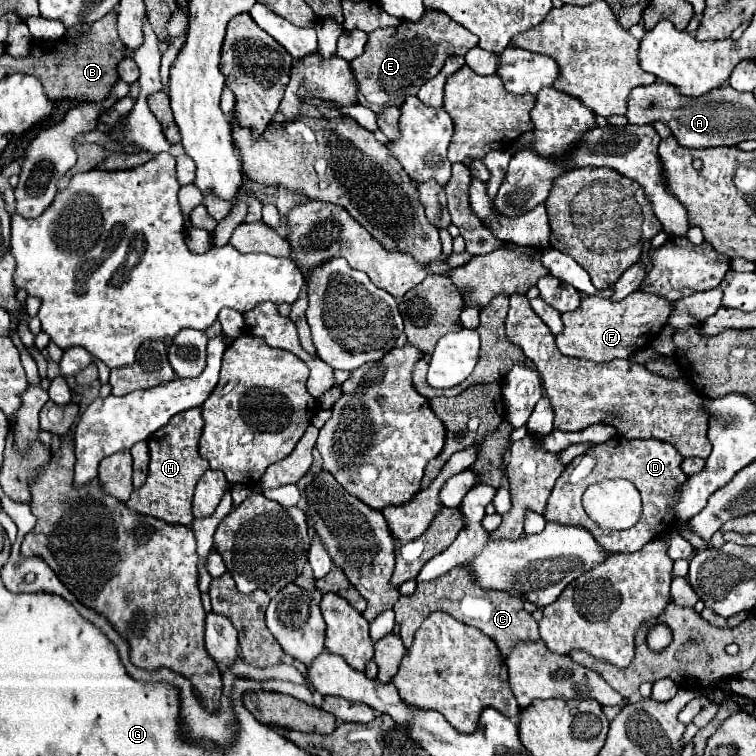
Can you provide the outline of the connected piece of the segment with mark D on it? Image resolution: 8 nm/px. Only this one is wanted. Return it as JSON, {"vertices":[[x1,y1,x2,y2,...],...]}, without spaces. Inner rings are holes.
{"vertices":[[614,437,606,443,594,445,586,454,578,456,572,460,570,465,566,465,564,473,558,477,548,507,546,507,546,521,558,521,562,525,580,525,586,527,594,539,608,549,610,553,632,553,642,549,648,541,656,539,656,535,664,535,672,529,674,525,674,497,678,495,678,489,686,483,686,475,680,469,684,457,670,445,662,443,658,439,624,439,624,437],[602,479,628,479,634,483,634,487,642,495,642,517,640,521,628,529,628,531,592,531,592,519,586,515,582,507,582,493,590,483,602,481]]}

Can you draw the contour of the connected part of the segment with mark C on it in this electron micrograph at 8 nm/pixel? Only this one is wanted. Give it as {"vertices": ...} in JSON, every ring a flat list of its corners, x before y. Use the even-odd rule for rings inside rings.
{"vertices":[[466,567,452,569,450,573,438,577,438,581,418,583,412,595,402,595,398,599,398,603,394,605,394,613,406,649,414,643,414,633,432,611,446,611,460,623,480,629,484,635,496,641,496,647,504,659,518,641,540,641,538,623,530,613,522,609,522,599,506,591,484,591,478,583,474,583,474,575]]}

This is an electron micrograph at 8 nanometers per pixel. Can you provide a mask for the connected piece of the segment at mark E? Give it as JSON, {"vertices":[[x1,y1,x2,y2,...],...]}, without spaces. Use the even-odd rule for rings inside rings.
{"vertices":[[432,9,418,23,404,21,398,27,372,31,364,53,350,61,358,81,358,105,370,107,374,113,382,113,386,105,400,107,408,95,418,93,422,83,438,75,450,55,466,55,476,45,478,37,474,33,452,21,446,13]]}

